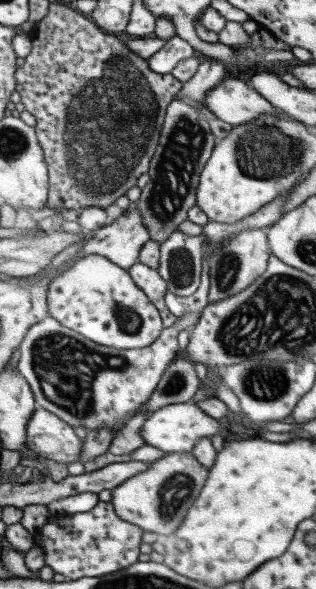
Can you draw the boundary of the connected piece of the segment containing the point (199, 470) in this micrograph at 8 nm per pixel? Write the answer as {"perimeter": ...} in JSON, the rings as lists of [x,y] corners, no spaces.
{"perimeter":[[[174,452],[153,461],[149,469],[135,473],[112,491],[115,511],[123,519],[135,523],[145,531],[171,536],[185,522],[190,508],[209,476],[204,467],[190,452]]]}

